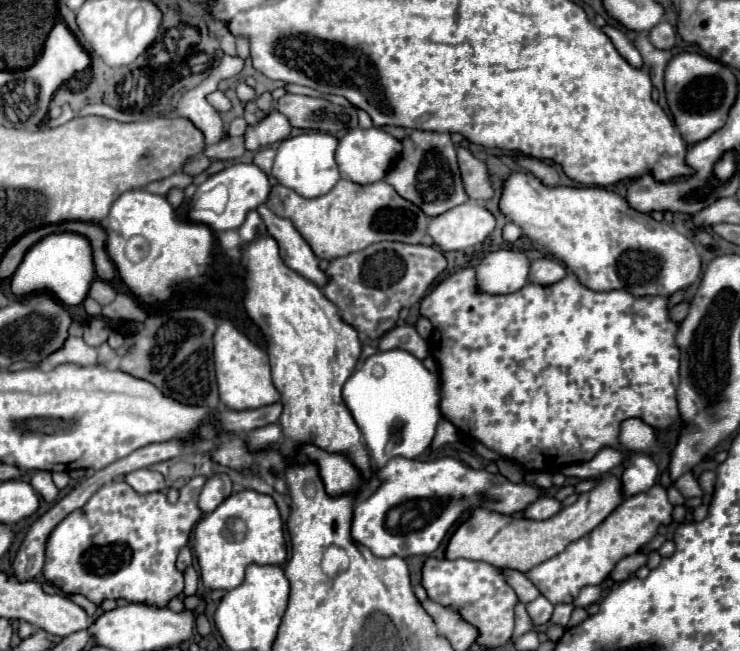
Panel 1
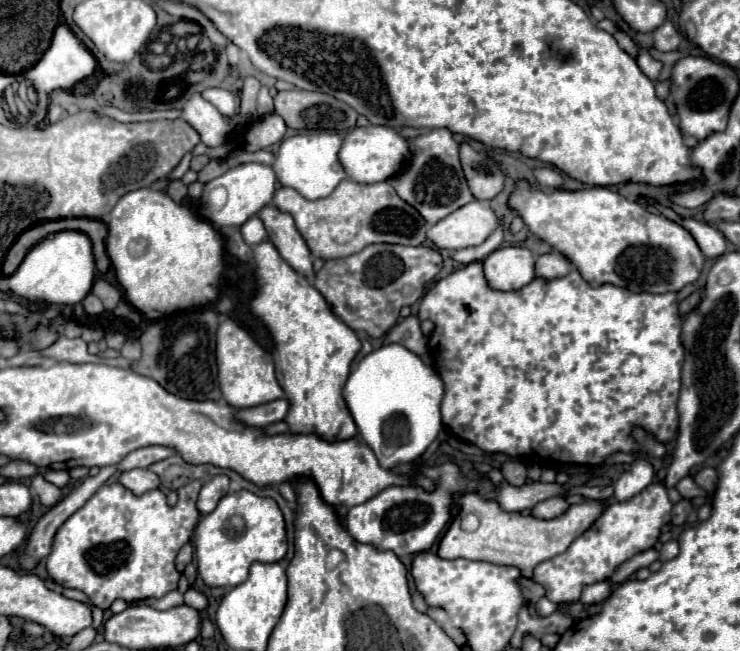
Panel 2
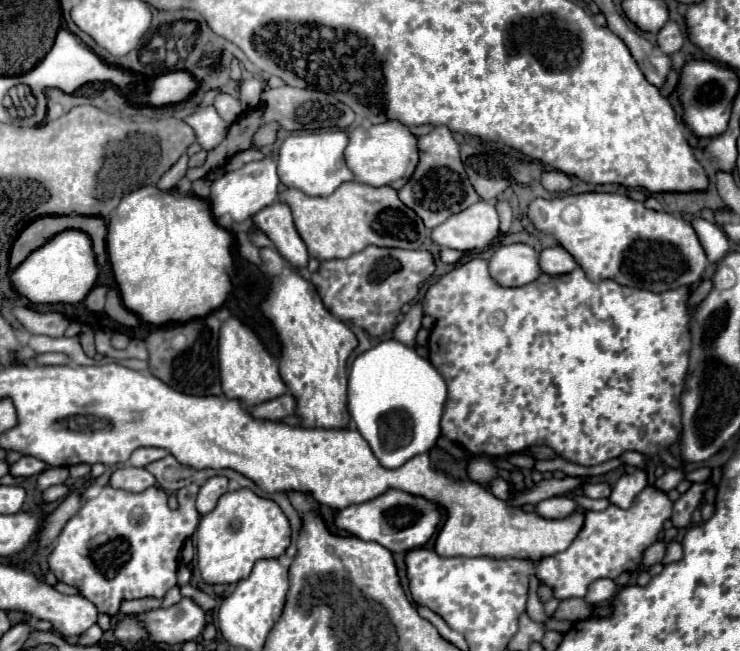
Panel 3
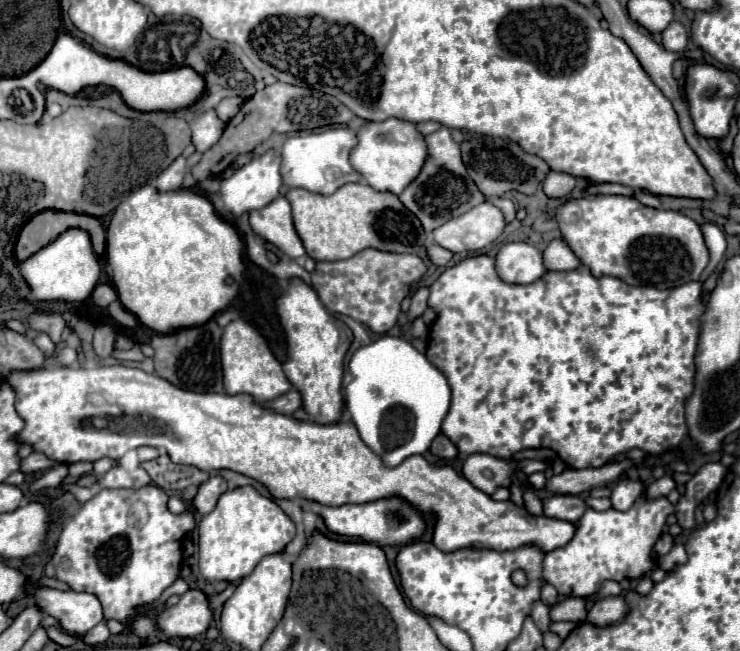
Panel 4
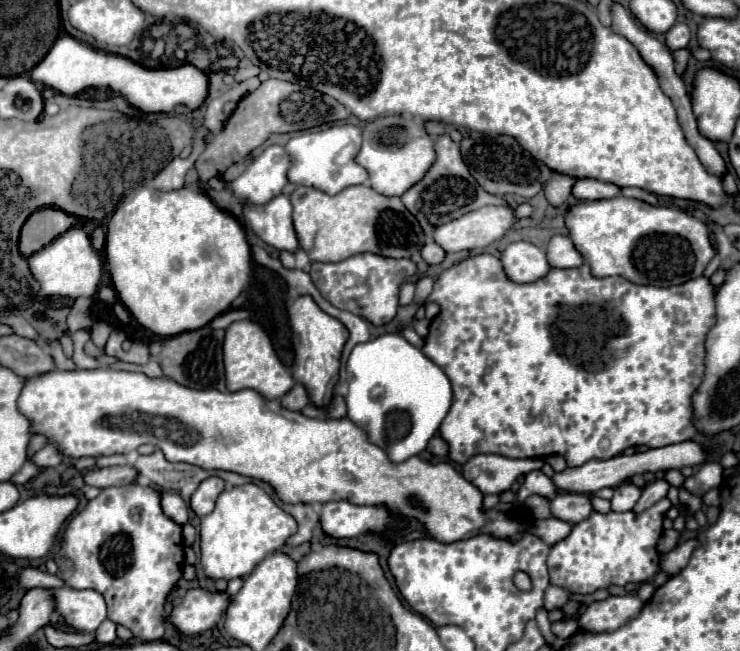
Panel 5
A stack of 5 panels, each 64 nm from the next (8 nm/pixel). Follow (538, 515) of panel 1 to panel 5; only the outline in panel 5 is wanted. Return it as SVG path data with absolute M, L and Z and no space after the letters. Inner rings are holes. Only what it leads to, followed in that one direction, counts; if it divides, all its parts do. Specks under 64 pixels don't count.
M560 492L556 494L556 498L550 500L550 512L554 518L560 518L570 524L578 524L590 516L592 504L590 504L590 498L584 494Z

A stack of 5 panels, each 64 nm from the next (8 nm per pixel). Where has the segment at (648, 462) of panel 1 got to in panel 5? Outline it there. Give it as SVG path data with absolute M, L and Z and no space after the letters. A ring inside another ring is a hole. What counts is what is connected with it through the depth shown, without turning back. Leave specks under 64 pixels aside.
M622 482L620 486L614 488L614 496L612 496L612 510L614 512L626 512L632 510L636 500L640 498L640 488L634 486L632 482Z

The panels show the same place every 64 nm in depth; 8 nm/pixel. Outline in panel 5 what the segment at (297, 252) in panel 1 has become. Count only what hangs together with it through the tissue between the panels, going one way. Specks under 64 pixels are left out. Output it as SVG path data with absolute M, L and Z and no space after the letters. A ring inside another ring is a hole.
M280 194L264 206L244 204L246 224L252 232L276 250L296 254L300 250L294 226L292 226L292 204L290 198Z

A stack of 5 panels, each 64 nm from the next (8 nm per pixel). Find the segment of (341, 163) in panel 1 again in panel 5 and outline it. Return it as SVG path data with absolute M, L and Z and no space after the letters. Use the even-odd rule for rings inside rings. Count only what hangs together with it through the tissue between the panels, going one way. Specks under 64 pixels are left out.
M392 114L376 118L362 128L362 148L356 162L368 172L368 182L376 192L384 196L402 196L428 172L434 158L434 142L432 136L426 134L422 120Z

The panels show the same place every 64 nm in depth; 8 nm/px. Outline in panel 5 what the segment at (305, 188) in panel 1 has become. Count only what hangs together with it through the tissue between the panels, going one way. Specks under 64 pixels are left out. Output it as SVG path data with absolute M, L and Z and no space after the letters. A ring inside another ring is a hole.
M332 124L326 130L306 132L288 140L288 156L292 156L292 168L288 168L288 180L296 186L316 188L326 194L338 194L348 186L366 184L368 172L354 162L362 144L362 134L350 124Z

